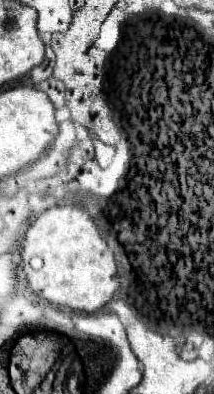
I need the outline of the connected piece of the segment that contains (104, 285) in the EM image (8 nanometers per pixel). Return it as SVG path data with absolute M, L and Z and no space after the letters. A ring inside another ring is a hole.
M70 205L46 209L32 221L20 241L20 247L20 267L26 275L26 283L32 293L48 303L68 307L72 311L94 313L106 305L118 289L114 255L84 209Z

